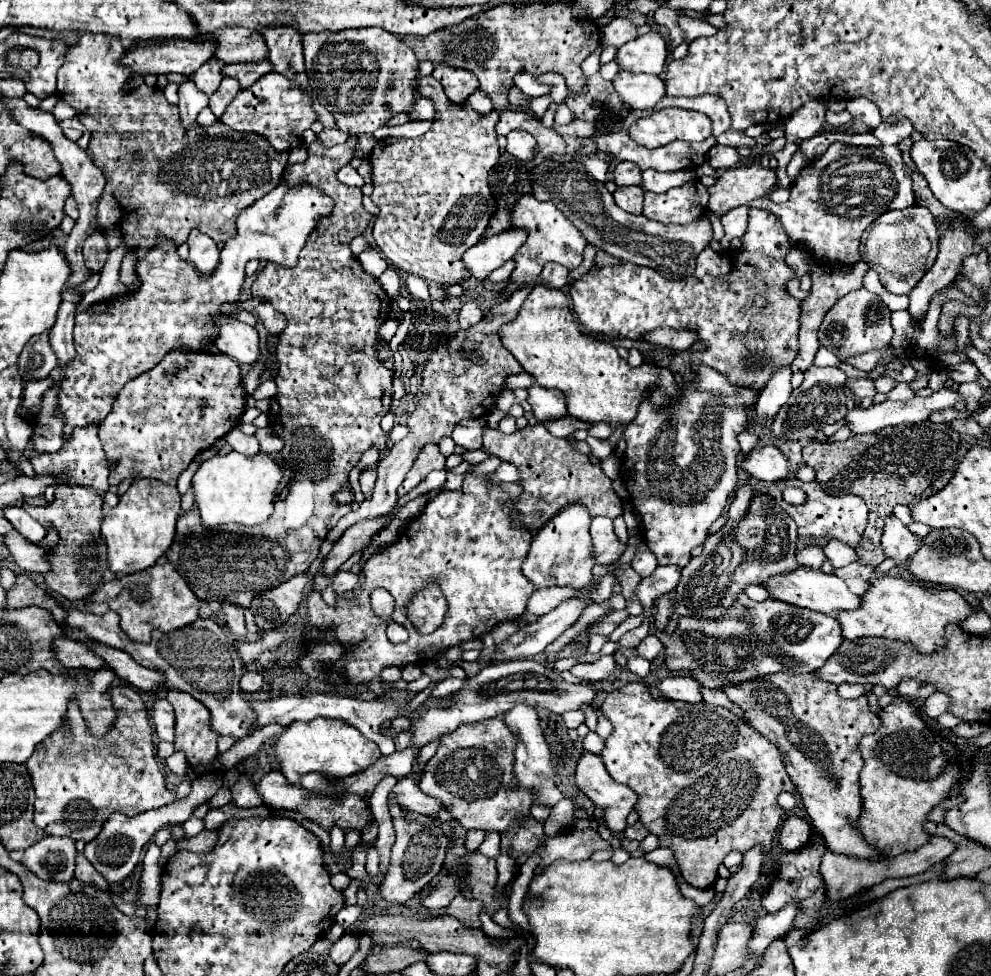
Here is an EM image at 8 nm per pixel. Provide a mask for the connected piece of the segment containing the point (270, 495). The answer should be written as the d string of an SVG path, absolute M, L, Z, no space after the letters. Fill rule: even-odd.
M239 452L213 456L201 462L199 470L193 476L195 508L199 508L201 520L207 528L229 522L245 526L261 524L273 514L273 504L281 478L283 478L281 466L275 462L273 456L263 452L255 456L243 456Z

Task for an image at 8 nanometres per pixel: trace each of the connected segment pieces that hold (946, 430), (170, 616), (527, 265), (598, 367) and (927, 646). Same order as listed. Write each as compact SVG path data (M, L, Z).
M925 420L921 424L899 424L883 428L881 432L873 432L867 436L851 436L843 442L809 442L803 448L803 462L815 470L817 484L829 494L857 494L869 506L869 524L863 532L861 544L855 548L861 564L877 566L886 559L881 546L881 536L885 518L893 512L897 504L911 504L923 490L927 490L939 476L945 472L953 472L959 464L959 434L947 424L933 424Z
M155 564L147 570L115 578L109 584L101 586L97 592L89 596L89 600L105 602L109 610L117 612L121 618L123 632L137 642L149 642L149 636L153 630L171 632L177 628L183 628L199 618L199 600L183 580L183 576L169 564Z
M531 194L521 196L521 200L515 204L511 222L513 222L513 228L525 228L529 236L515 258L517 268L511 274L509 292L511 288L521 286L521 284L535 284L547 262L559 262L569 270L577 268L583 262L583 250L587 246L587 240L581 236L577 226L573 226L553 202L541 202Z
M537 282L523 302L517 318L497 330L501 344L515 356L515 360L529 372L537 384L545 388L557 388L567 398L567 410L571 416L585 422L609 422L613 428L617 424L629 424L645 390L651 382L657 382L657 390L651 392L651 402L655 406L665 406L679 392L675 390L675 376L669 368L655 364L641 364L635 370L617 354L611 342L599 340L589 332L583 332L569 310L569 298L557 288L547 288Z
M881 576L871 580L873 588L863 596L861 608L853 612L839 612L837 620L843 628L843 638L859 640L859 638L889 638L911 644L921 654L933 654L945 648L945 626L961 624L975 610L969 606L959 592L941 588L941 586L923 586L915 582L907 582L897 576Z

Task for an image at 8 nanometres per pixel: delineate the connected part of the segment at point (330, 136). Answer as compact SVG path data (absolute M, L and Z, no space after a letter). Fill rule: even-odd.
M325 128L325 130L317 136L317 140L319 140L321 144L325 144L325 146L341 144L341 142L345 142L347 138L349 138L349 134L347 134L347 132L341 132L339 128Z

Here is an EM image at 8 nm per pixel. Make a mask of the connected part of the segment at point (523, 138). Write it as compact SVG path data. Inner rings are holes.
M513 130L507 134L507 152L519 160L533 160L535 158L535 138L529 132Z

